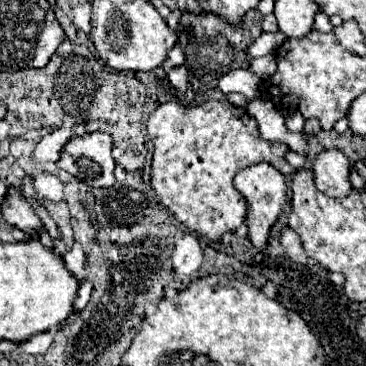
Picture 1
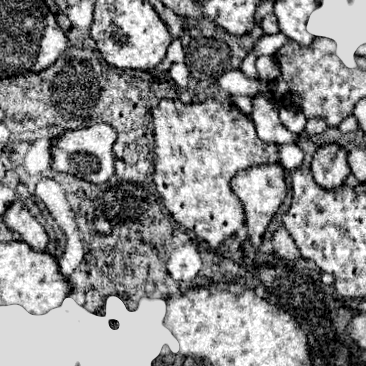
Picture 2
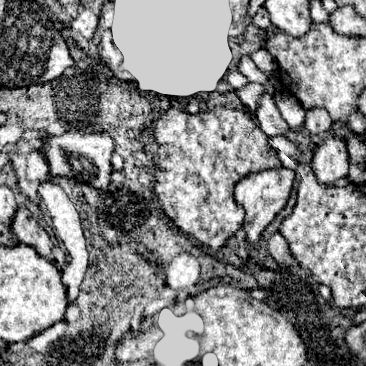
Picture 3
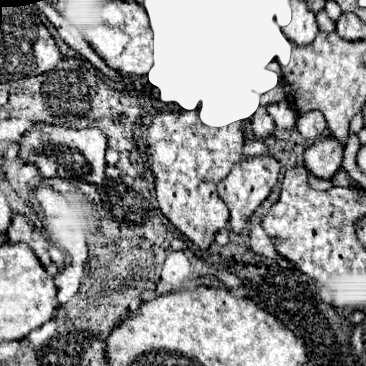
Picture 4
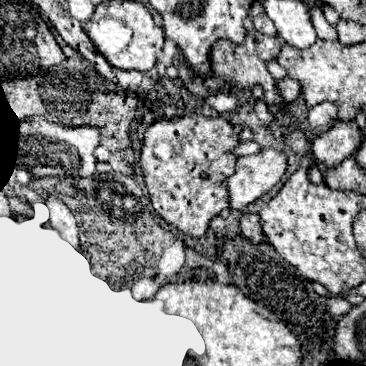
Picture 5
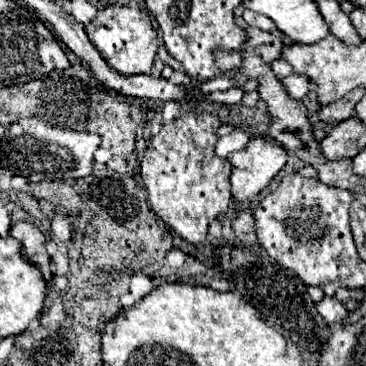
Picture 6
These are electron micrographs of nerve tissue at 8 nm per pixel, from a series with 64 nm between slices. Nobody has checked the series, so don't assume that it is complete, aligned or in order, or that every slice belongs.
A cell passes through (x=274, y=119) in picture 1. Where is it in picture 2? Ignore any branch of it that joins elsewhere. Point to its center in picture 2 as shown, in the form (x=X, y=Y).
(x=270, y=129)

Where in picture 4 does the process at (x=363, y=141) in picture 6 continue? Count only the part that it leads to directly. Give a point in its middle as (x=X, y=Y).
(x=322, y=161)

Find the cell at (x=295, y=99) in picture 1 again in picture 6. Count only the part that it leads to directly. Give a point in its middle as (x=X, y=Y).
(x=338, y=70)

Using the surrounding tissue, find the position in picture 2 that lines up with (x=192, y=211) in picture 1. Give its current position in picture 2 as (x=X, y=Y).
(x=194, y=212)

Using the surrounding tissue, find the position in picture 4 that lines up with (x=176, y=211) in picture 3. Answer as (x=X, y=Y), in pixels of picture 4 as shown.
(x=175, y=209)

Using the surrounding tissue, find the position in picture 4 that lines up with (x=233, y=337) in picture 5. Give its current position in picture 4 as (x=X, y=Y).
(x=240, y=343)

